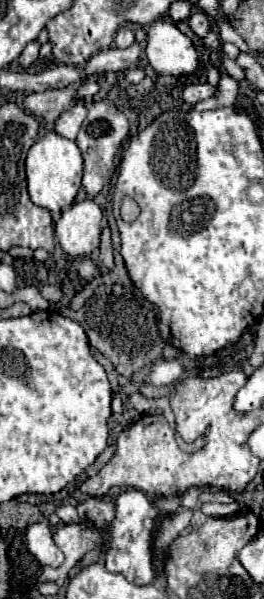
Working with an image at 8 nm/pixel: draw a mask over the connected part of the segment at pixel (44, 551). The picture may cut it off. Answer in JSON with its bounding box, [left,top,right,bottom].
[27,523,63,567]

